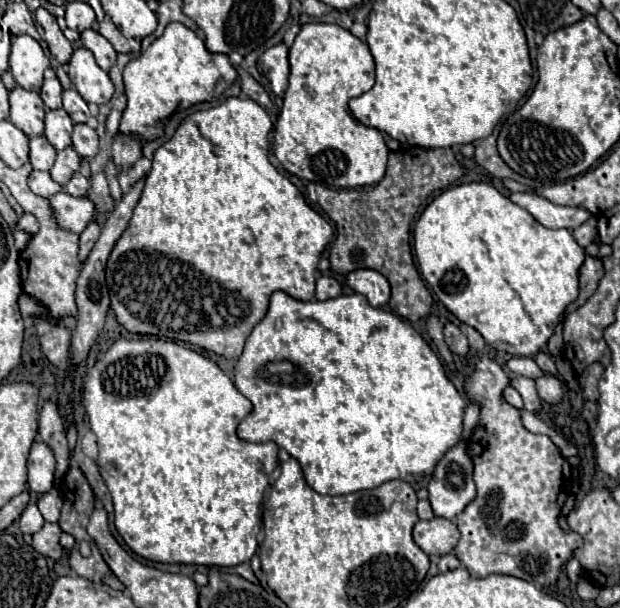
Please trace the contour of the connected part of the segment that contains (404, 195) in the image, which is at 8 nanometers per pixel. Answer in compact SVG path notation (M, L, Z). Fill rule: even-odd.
M416 148L416 152L390 152L384 180L370 188L370 192L334 190L310 182L308 198L320 206L322 212L326 212L326 216L336 224L336 240L328 256L332 272L348 274L358 268L372 268L382 272L394 292L390 298L390 308L410 322L426 318L432 308L432 296L424 286L410 254L410 222L414 220L420 204L428 200L430 194L452 186L458 178L464 176L464 172L464 166L458 164L450 148ZM424 158L428 164L426 176Z

